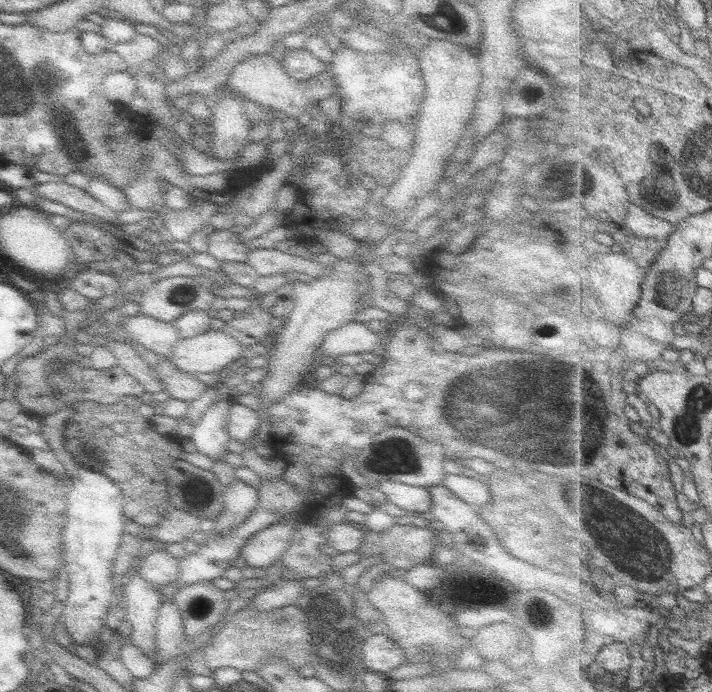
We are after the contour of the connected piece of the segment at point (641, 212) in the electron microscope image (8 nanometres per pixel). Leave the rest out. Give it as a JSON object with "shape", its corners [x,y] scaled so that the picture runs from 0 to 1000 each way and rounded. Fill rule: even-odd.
{"shape":[[[888,298],[876,327],[897,344],[919,344],[937,350],[951,327],[923,315],[902,298]]]}

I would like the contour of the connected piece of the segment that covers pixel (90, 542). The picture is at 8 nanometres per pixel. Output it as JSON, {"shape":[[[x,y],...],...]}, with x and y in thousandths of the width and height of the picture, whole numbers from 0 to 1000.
{"shape":[[[110,668],[110,673],[112,673],[112,682],[110,682],[110,688],[107,691],[101,691],[101,705],[96,708],[96,754],[93,754],[93,766],[88,769],[88,777],[91,785],[91,812],[93,821],[96,821],[94,829],[98,829],[98,850],[96,850],[96,857],[91,858],[87,866],[90,868],[87,899],[90,899],[93,905],[93,916],[91,925],[103,935],[111,932],[121,932],[132,926],[133,922],[138,922],[139,916],[145,906],[149,906],[149,895],[152,890],[152,883],[154,882],[154,876],[162,870],[160,861],[167,847],[160,840],[160,832],[157,822],[160,822],[160,808],[163,806],[164,795],[167,793],[171,773],[183,763],[183,757],[177,750],[174,737],[171,734],[173,723],[171,723],[171,711],[169,711],[169,702],[157,694],[157,691],[152,691],[152,688],[146,688],[146,682],[132,682],[129,676],[124,676],[124,673],[115,673],[112,668]]]}

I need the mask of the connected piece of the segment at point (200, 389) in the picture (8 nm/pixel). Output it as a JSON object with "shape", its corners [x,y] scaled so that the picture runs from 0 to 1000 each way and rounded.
{"shape":[[[225,513],[222,520],[215,536],[222,538],[239,574],[271,582],[292,562],[275,542],[253,536],[236,517]]]}

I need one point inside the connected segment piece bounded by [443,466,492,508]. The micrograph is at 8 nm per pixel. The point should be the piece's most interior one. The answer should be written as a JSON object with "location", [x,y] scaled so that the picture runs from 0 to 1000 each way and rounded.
{"location":[659,707]}

